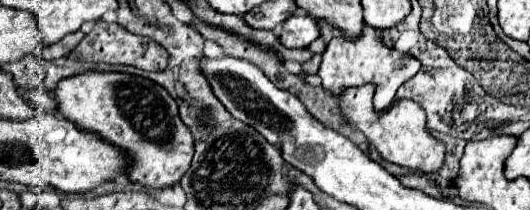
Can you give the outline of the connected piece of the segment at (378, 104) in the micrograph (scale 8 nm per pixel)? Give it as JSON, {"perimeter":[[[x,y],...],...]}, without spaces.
{"perimeter":[[[363,24],[361,36],[357,36],[355,40],[349,40],[341,34],[333,36],[333,40],[327,44],[327,48],[323,52],[323,62],[321,62],[321,68],[317,74],[323,80],[323,88],[329,90],[333,96],[339,94],[347,86],[361,86],[361,84],[373,82],[377,86],[373,104],[377,110],[383,110],[393,102],[399,86],[405,80],[409,80],[419,68],[421,68],[421,62],[415,56],[401,54],[395,48],[387,46],[377,36],[377,30],[373,30],[373,26]]]}

